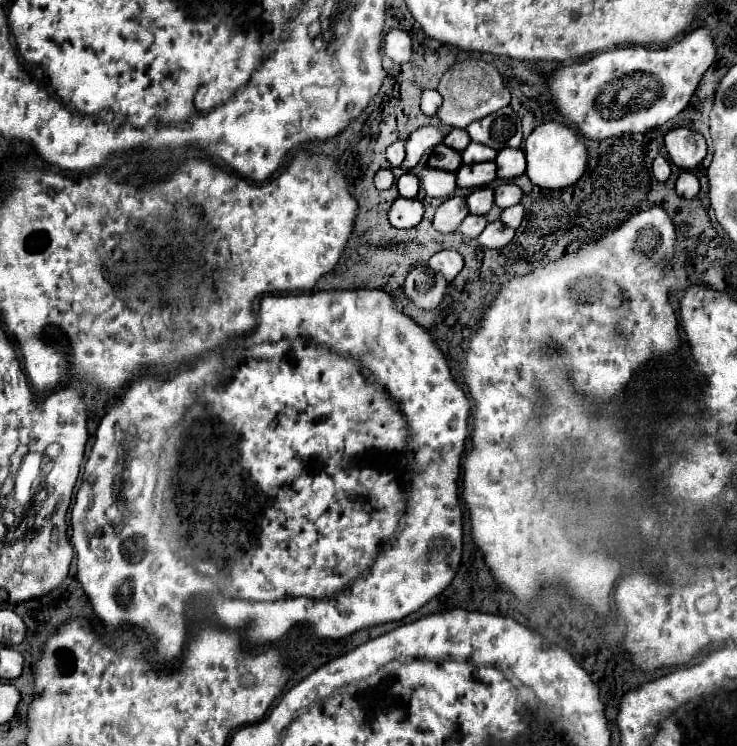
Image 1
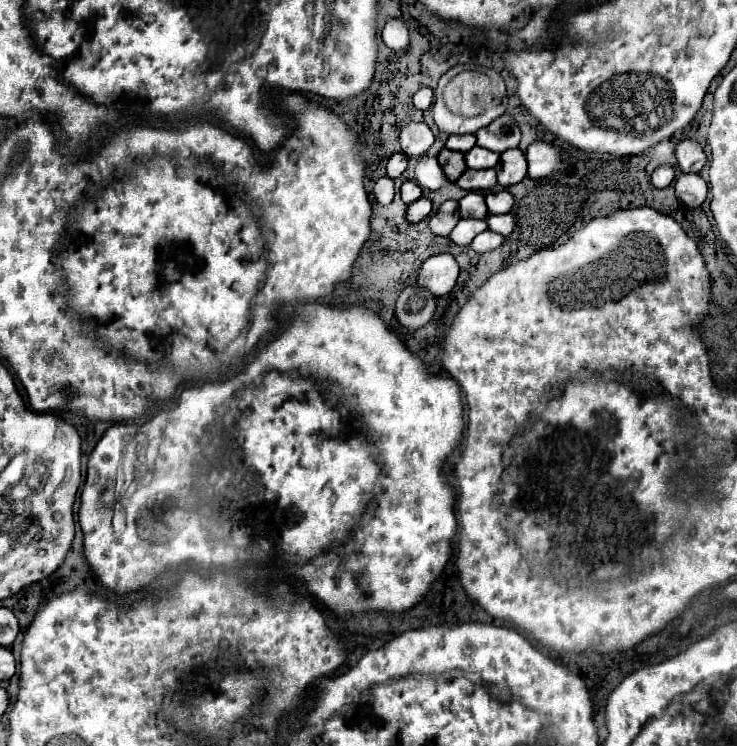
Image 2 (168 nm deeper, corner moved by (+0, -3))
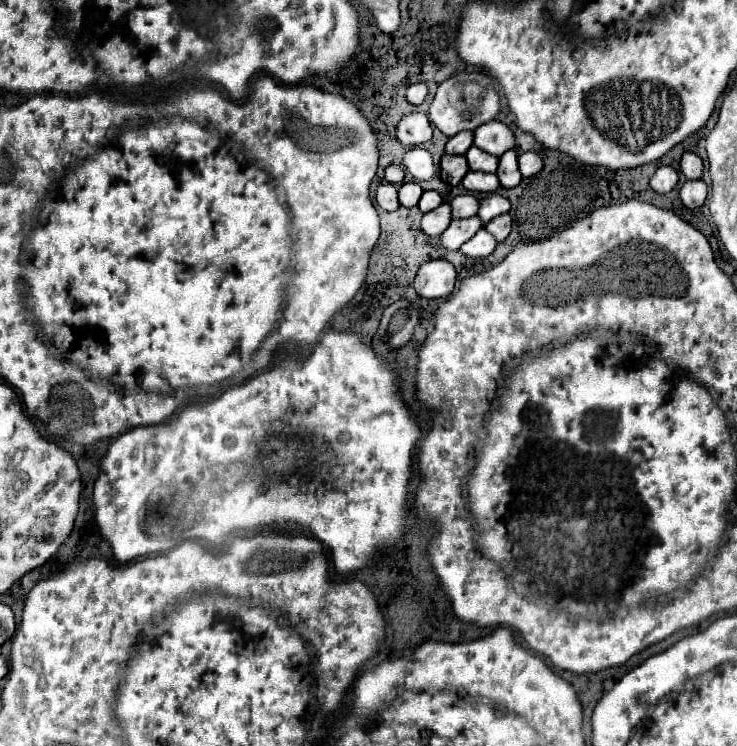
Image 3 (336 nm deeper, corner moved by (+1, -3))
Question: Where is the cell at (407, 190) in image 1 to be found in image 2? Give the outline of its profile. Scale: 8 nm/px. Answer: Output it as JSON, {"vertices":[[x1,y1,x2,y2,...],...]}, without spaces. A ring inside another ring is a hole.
{"vertices":[[406,180,406,182,402,184,402,188,400,188,400,194,402,194,402,200,404,200,406,204,410,204,410,202,414,202,414,200,418,200,418,198,422,196,422,190,420,190,420,186,418,186,416,182]]}

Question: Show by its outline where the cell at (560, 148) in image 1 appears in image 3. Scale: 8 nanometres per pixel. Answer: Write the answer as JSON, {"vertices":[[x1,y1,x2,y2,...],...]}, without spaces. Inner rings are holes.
{"vertices":[[523,152,519,154,519,172,523,178,535,176,543,168,543,160,537,152]]}

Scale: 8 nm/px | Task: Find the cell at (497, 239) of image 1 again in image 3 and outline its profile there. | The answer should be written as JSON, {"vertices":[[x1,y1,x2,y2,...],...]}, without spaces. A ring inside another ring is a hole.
{"vertices":[[481,228,469,242,465,242,461,246,461,252,469,258,485,258,495,250,497,242,493,236,489,236,489,232,485,228]]}

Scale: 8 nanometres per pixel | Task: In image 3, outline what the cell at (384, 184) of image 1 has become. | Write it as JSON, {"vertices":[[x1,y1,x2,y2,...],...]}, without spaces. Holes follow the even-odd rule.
{"vertices":[[383,182,383,184,377,188,377,192,375,192,375,200,377,200,377,204,379,204,383,210,387,210,387,212,393,212,393,210,399,208,397,188,395,188,393,184]]}

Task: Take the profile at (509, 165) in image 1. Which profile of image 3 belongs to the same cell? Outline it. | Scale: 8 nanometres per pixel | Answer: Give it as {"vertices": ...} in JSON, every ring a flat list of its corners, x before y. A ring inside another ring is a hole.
{"vertices":[[509,150,499,158,499,168,497,168,497,176,503,188,513,188,521,182,521,174,517,168,517,152]]}

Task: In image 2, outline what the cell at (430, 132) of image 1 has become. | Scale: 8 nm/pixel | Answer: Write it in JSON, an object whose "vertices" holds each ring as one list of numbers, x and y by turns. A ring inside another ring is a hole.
{"vertices":[[414,122,414,124,408,124,402,130,400,144,402,144,402,152,406,156,420,158,434,144,434,134,432,134,432,130,424,122]]}

